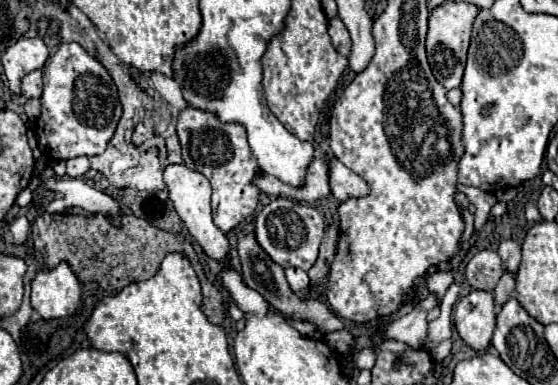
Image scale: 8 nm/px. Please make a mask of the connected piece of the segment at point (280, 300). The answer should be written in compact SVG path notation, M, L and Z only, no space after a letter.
M245 234L237 240L235 244L235 250L237 250L237 256L241 260L241 272L243 272L243 278L245 282L255 288L259 294L263 294L267 298L267 302L271 304L271 308L275 308L277 312L285 314L285 316L293 316L293 318L299 318L299 320L309 320L309 322L315 322L319 332L321 334L329 334L329 332L335 332L335 330L343 330L343 322L319 300L313 300L311 302L303 302L295 292L291 292L289 284L287 284L287 278L285 278L285 272L279 264L275 264L269 254L257 244L255 240L255 234Z

